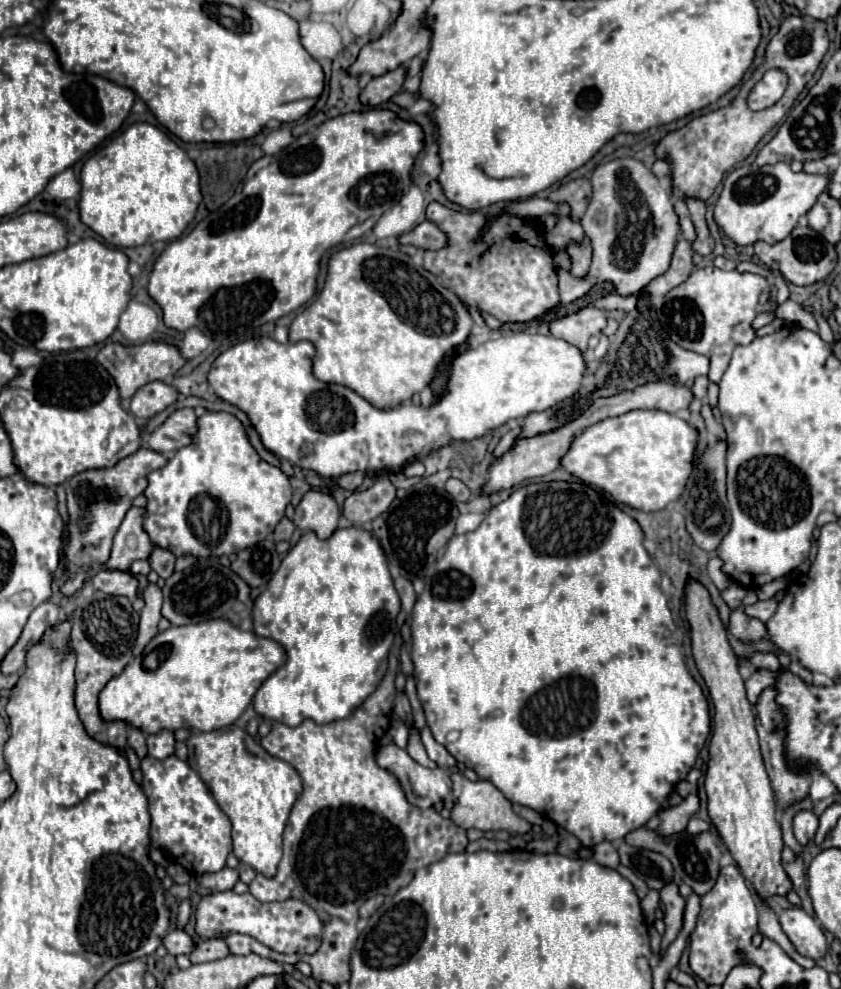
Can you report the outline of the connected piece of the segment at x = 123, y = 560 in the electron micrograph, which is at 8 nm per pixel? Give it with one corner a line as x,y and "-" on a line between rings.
130,508
118,534
114,538
114,546
110,558
104,562
108,570
128,570
134,560
146,560
154,550
154,544
148,540
148,534
142,530
144,508

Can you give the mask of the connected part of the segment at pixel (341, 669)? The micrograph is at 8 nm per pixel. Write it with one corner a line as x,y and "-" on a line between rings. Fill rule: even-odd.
352,526
338,528
328,540
320,540
314,532
302,534
266,590
254,602
254,634
272,638
286,650
286,664
280,666
254,696
252,706
256,714
286,726
296,726
306,718
316,724
348,718
376,690
380,666
384,666
384,672
388,668
388,650
396,636
398,610
400,598
394,590
384,550
370,532

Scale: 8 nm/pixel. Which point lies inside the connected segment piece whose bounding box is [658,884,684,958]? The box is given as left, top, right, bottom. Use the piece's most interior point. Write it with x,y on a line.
673,903

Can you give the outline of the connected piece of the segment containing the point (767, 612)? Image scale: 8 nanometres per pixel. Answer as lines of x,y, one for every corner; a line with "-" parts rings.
762,600
750,606
744,606
744,612
752,618
758,618
762,622
766,622
774,612
776,612
776,600

